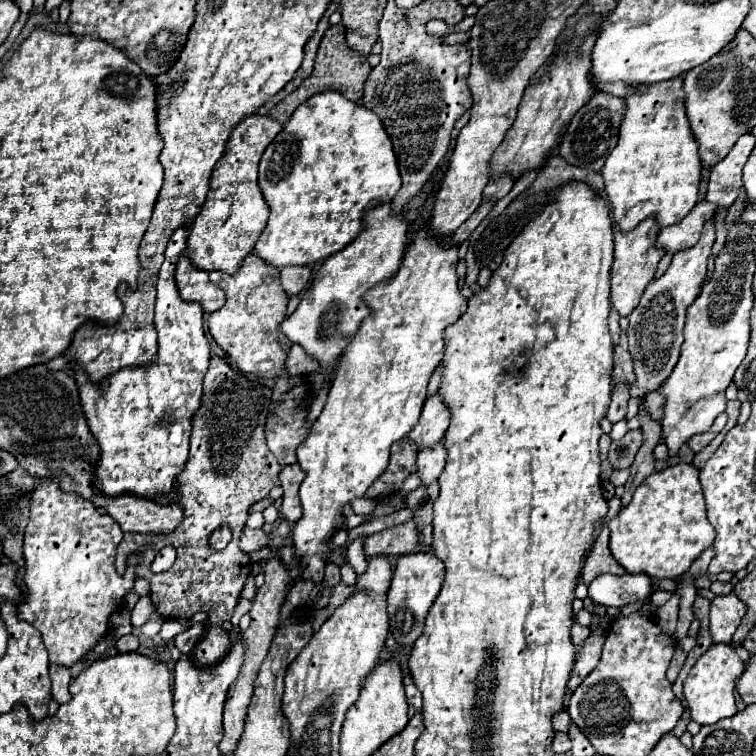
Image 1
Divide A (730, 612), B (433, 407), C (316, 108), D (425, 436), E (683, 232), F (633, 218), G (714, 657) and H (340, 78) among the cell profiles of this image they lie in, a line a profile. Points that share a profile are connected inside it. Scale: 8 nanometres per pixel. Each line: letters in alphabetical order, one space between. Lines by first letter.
A
B D
C
E
F
G
H

